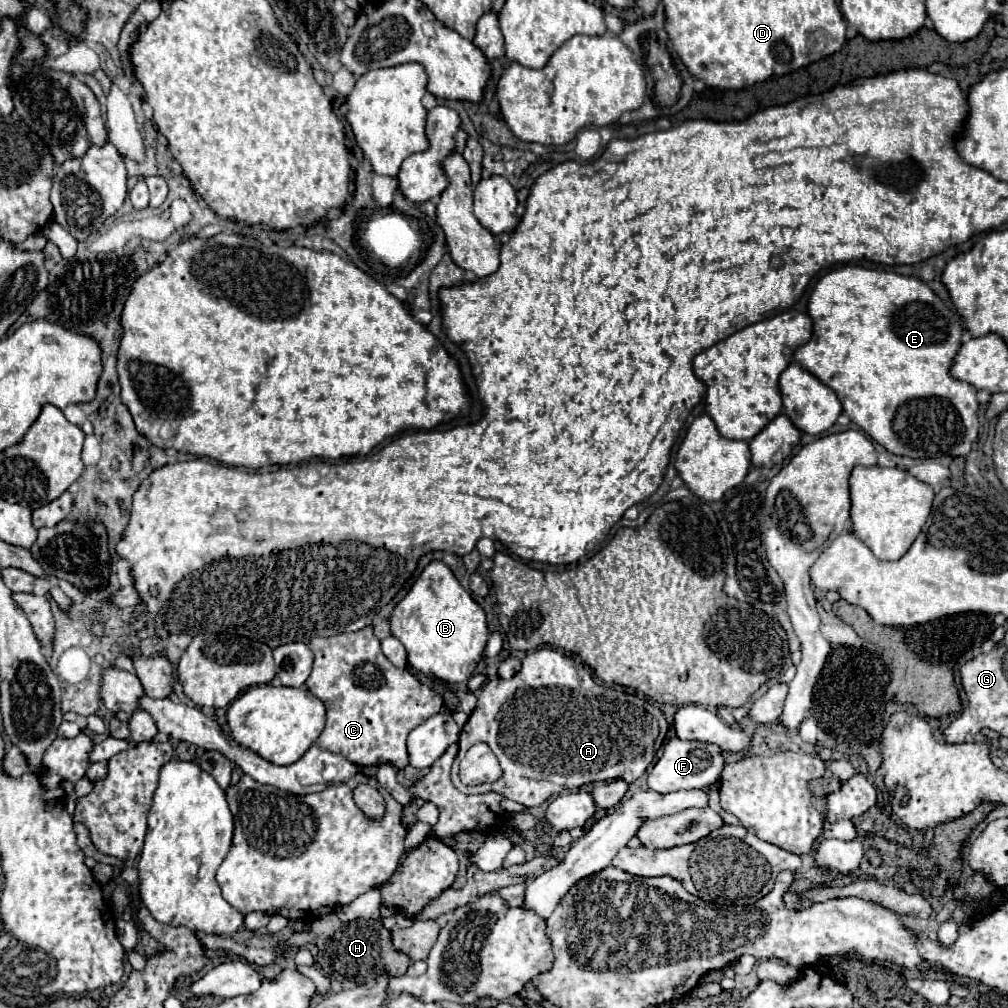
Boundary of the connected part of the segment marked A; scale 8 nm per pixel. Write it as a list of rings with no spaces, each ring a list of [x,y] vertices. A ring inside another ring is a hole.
[[[541,648],[529,652],[523,658],[523,668],[513,678],[497,678],[483,684],[477,696],[477,708],[473,710],[461,732],[459,754],[453,762],[451,780],[463,794],[498,792],[505,794],[505,798],[525,806],[541,806],[547,798],[563,790],[577,790],[589,782],[613,778],[623,778],[627,782],[637,780],[653,762],[655,752],[663,744],[667,730],[669,724],[665,720],[665,714],[649,700],[639,698],[635,694],[627,694],[623,690],[599,686],[591,678],[589,666],[585,666],[583,662],[559,650]],[[477,740],[487,742],[489,748],[497,754],[499,764],[503,768],[501,782],[474,787],[459,782],[459,760],[473,744],[477,744]]]

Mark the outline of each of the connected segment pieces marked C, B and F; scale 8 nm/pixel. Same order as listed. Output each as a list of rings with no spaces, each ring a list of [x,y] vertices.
[[[367,626],[359,632],[341,632],[329,638],[313,638],[309,642],[311,652],[315,654],[311,676],[305,686],[325,704],[327,708],[327,724],[321,736],[317,738],[317,746],[329,750],[333,754],[341,754],[349,762],[357,766],[381,766],[391,764],[403,770],[409,764],[409,754],[405,748],[405,740],[413,728],[431,718],[433,714],[443,710],[443,698],[433,688],[425,686],[415,674],[405,668],[393,666],[385,654],[381,652],[379,640],[373,634],[373,628]]]
[[[431,560],[423,568],[405,598],[393,608],[389,622],[391,634],[401,640],[407,650],[409,664],[419,672],[433,674],[445,682],[465,682],[471,678],[489,638],[483,608],[441,560]]]
[[[673,738],[667,742],[663,756],[655,764],[655,768],[649,772],[647,786],[657,794],[669,794],[677,790],[707,790],[715,782],[719,782],[723,764],[725,760],[721,750],[717,750],[717,746],[701,742],[681,742],[679,738]]]

